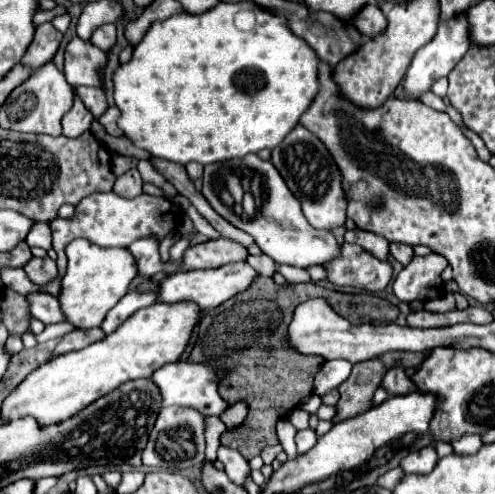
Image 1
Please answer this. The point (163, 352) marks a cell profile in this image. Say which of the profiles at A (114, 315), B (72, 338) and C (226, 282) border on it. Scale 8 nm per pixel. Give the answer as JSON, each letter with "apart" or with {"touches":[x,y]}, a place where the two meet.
{"A":{"touches":[129,316]},"B":{"touches":[79,349]},"C":{"touches":[182,300]}}

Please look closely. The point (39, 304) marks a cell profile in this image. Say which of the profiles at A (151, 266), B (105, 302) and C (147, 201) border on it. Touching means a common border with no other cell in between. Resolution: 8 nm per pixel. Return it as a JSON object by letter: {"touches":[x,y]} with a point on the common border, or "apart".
{"A":"apart","B":{"touches":[62,309]},"C":{"touches":[45,292]}}

